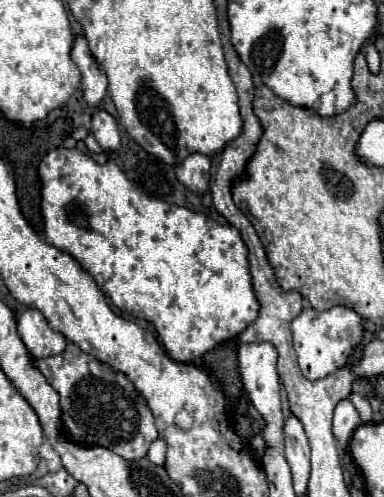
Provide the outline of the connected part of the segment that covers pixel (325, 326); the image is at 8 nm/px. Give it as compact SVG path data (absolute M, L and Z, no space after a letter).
M334 306L324 312L304 308L302 314L292 320L290 328L294 338L294 350L298 356L298 366L308 380L324 378L324 374L330 374L332 370L336 370L336 366L344 366L344 362L348 362L348 358L354 354L354 348L360 344L364 332L362 318L346 306Z

